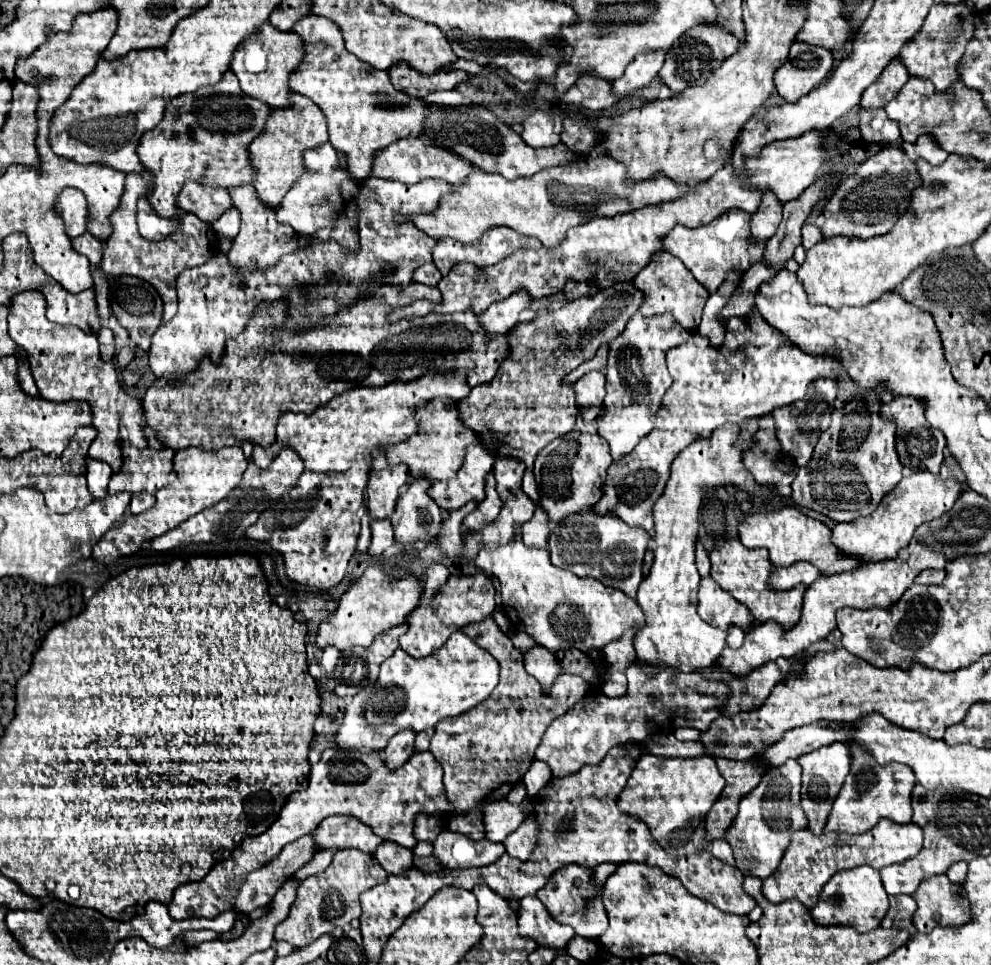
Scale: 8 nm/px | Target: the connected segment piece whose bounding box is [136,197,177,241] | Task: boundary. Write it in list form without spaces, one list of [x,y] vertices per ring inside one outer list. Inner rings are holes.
[[[145,197],[137,202],[136,218],[140,235],[149,241],[161,241],[177,229],[177,221],[160,218]]]

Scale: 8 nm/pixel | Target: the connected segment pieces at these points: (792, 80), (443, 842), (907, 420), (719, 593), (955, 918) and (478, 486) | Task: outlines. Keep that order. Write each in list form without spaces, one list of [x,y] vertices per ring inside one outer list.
[[[795,41],[791,45],[787,63],[775,73],[777,93],[787,103],[797,103],[803,95],[819,87],[833,67],[833,53],[823,47]]]
[[[445,829],[433,843],[433,855],[443,863],[443,867],[469,869],[495,863],[505,853],[503,843],[491,843],[489,839],[473,841],[463,833],[453,833]]]
[[[895,397],[891,403],[883,403],[881,415],[893,417],[897,423],[897,453],[903,465],[911,469],[925,469],[931,473],[939,473],[939,467],[943,463],[943,451],[945,451],[945,437],[941,431],[931,429],[925,415],[923,415],[923,403],[919,399],[911,397]]]
[[[711,577],[701,579],[699,587],[699,615],[713,627],[727,629],[727,625],[739,625],[747,629],[755,619],[739,601],[723,591]]]
[[[945,873],[929,877],[911,895],[917,903],[913,925],[921,933],[931,933],[935,927],[963,925],[971,919],[969,899],[961,895],[961,885],[947,879]]]
[[[481,443],[469,445],[465,461],[455,477],[435,481],[429,489],[441,509],[459,509],[469,501],[485,499],[485,477],[493,469],[493,455]]]

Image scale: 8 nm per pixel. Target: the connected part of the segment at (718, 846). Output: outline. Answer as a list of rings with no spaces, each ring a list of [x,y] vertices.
[[[717,839],[715,843],[711,843],[711,853],[715,853],[715,857],[717,859],[723,859],[723,863],[727,863],[727,865],[731,865],[731,867],[735,867],[735,859],[733,859],[733,855],[731,855],[731,845],[727,843],[727,841],[723,841],[723,839]]]

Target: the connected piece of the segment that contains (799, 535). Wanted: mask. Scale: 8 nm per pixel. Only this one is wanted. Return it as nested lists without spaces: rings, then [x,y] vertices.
[[[781,507],[777,511],[753,513],[745,517],[739,525],[739,541],[749,549],[765,547],[775,567],[791,567],[791,563],[807,561],[815,565],[821,571],[821,575],[833,575],[841,571],[853,571],[863,565],[863,561],[857,555],[837,551],[837,547],[831,541],[831,529],[823,521],[805,515],[795,507]]]

